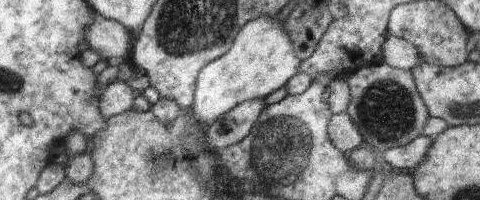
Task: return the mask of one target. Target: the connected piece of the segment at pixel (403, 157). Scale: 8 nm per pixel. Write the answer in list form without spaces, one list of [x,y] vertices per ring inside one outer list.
[[[419,136],[413,139],[405,147],[396,147],[383,151],[383,159],[395,169],[395,171],[412,171],[427,157],[427,151],[433,143],[431,136]]]

